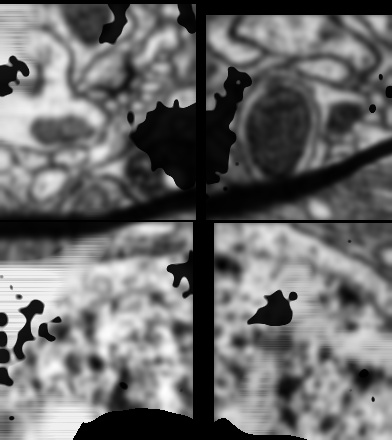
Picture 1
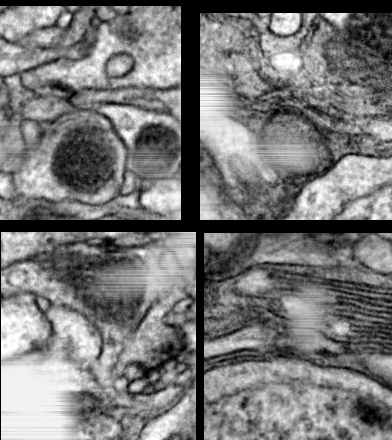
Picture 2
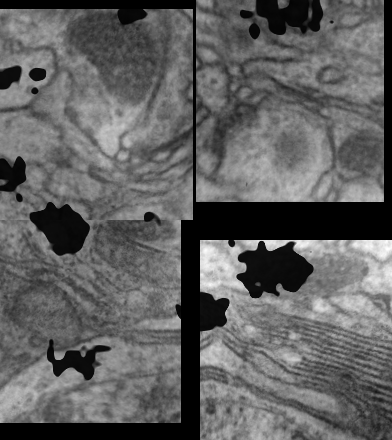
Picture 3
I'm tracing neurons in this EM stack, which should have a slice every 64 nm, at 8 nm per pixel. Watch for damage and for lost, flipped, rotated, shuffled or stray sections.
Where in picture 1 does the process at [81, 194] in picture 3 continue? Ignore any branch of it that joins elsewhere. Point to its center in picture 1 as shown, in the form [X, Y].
[70, 156]

